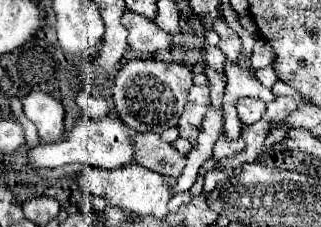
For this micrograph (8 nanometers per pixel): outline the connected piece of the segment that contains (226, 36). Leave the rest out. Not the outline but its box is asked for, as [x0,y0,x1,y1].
[215,18,249,64]

